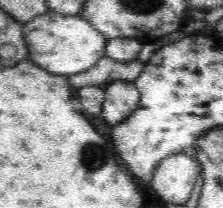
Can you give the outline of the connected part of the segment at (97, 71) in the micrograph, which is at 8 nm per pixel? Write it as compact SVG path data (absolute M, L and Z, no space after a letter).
M102 57L96 66L82 74L67 75L68 82L72 88L84 88L84 86L94 86L98 84L105 86L112 81L133 81L145 67L145 63L138 60L117 61L110 57Z

